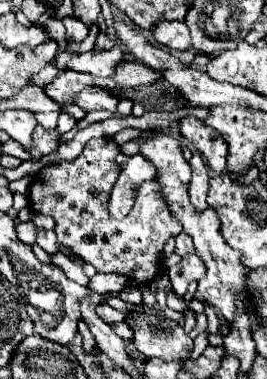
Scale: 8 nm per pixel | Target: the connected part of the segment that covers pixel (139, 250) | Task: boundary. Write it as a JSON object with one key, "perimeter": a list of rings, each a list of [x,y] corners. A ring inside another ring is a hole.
{"perimeter":[[[112,138],[88,140],[74,160],[48,164],[34,174],[28,202],[30,210],[52,216],[58,242],[74,250],[76,256],[90,262],[98,272],[126,274],[136,284],[146,284],[160,272],[162,248],[172,234],[182,232],[182,224],[172,216],[156,182],[140,186],[134,210],[124,220],[114,220],[108,214],[110,194],[106,188],[114,188],[118,180],[120,166],[114,160],[118,154],[120,148]]]}

